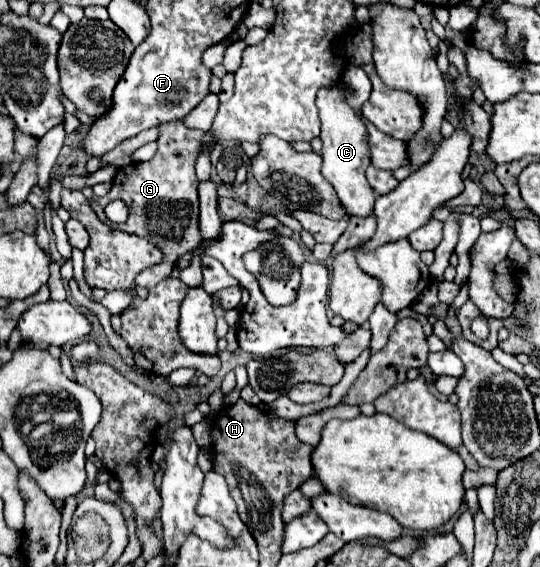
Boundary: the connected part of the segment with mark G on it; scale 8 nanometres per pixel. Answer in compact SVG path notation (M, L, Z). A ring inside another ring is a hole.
M181 120L161 124L157 154L149 162L139 162L139 164L119 168L113 180L111 192L103 198L93 198L91 202L93 212L105 222L107 220L103 212L105 206L113 200L123 200L129 208L129 218L125 224L119 224L119 230L135 236L143 236L161 248L163 262L143 270L135 280L137 286L151 288L153 284L159 284L163 278L169 278L175 260L191 252L195 244L201 240L199 200L197 200L199 180L195 176L195 160L197 160L201 138L203 138L201 130L189 130L183 126Z

